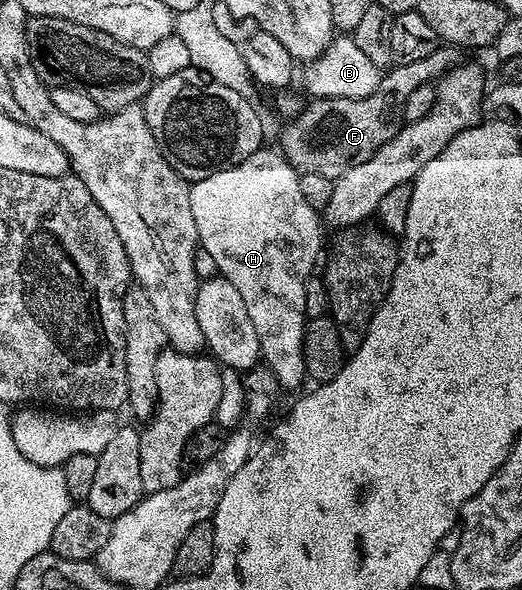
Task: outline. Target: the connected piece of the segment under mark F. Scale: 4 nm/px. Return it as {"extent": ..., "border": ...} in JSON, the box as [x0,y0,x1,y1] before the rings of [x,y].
{"extent":[279,44,462,179],"border":[[[438,44],[427,59],[415,63],[397,63],[382,76],[381,85],[366,98],[318,97],[310,100],[281,133],[279,152],[298,174],[314,173],[336,179],[351,167],[367,163],[383,143],[399,132],[403,124],[402,113],[407,99],[417,87],[436,82],[455,66],[462,64],[460,48]]]}

